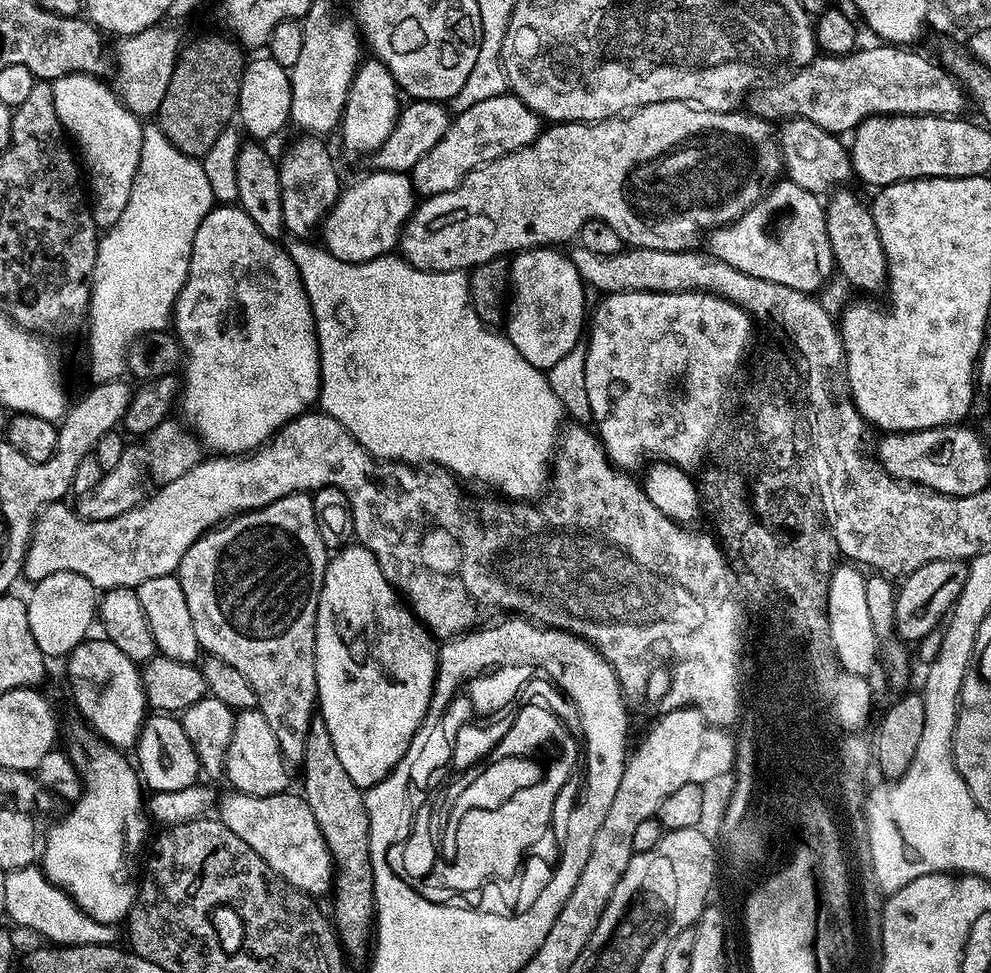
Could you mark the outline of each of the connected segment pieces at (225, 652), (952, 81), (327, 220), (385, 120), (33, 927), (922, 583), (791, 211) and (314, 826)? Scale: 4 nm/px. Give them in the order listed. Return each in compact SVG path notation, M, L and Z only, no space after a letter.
M295 492L286 498L278 498L278 502L270 502L270 506L255 508L253 512L241 512L231 520L206 532L186 550L178 569L178 579L182 586L182 594L186 594L186 606L190 606L190 622L194 622L194 634L198 638L201 649L208 656L217 656L222 662L234 666L238 674L246 677L246 682L254 686L256 707L270 722L270 730L274 730L274 738L278 738L280 753L289 765L299 765L306 750L306 732L318 708L316 698L316 615L318 614L318 598L322 594L322 582L326 574L326 566L330 559L330 549L322 542L322 534L318 534L318 522L314 518L312 497L307 492Z
M880 42L877 45L877 48L861 47L847 56L817 55L805 68L795 69L789 75L792 76L789 80L784 80L781 84L772 82L753 91L746 100L747 111L769 122L776 122L781 118L809 120L814 122L814 126L822 126L822 130L837 134L851 133L863 120L871 116L959 117L963 113L960 111L964 108L964 100L966 104L964 86L943 64L935 59L927 60L922 53L912 52L916 50L908 46L897 46L887 42Z
M372 170L369 176L354 181L349 188L347 185L324 217L322 247L334 258L351 264L389 255L399 245L404 224L412 216L417 203L409 173Z
M365 59L353 74L352 85L349 86L345 100L343 119L338 127L338 135L344 139L345 150L368 154L379 148L396 125L396 117L401 111L402 93L390 70L381 60Z
M39 867L19 868L7 873L3 877L3 884L6 886L6 902L3 904L3 911L8 911L8 916L16 924L21 924L24 928L29 928L32 932L37 932L40 936L45 936L45 941L56 946L65 944L110 944L113 943L113 925L103 924L94 918L90 918L74 901L68 897L67 892L56 885L51 884Z
M939 560L926 562L926 566L918 566L918 570L909 572L903 577L895 593L894 606L895 635L901 641L920 640L932 631L941 627L942 621L951 612L958 594L962 594L962 586L966 586L968 565L962 560Z
M787 178L773 184L762 200L732 224L707 233L706 244L707 240L706 252L711 259L726 262L726 266L734 266L734 270L742 270L742 274L790 286L790 290L819 293L834 275L821 197L802 190L802 186Z
M235 790L229 796L221 795L218 800L218 819L222 821L270 870L277 872L290 886L306 892L313 898L320 898L324 891L334 884L332 855L318 830L318 822L303 795L289 790L269 796L251 796Z

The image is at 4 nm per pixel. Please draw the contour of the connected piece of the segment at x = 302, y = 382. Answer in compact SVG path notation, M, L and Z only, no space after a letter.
M239 206L213 207L212 211L206 214L202 226L198 226L198 234L194 234L192 253L188 259L188 277L178 294L176 305L172 307L170 324L186 357L182 364L184 412L192 423L191 431L198 437L201 445L205 449L213 448L211 451L216 454L239 456L255 452L261 444L267 444L273 439L288 421L296 416L303 416L320 398L320 351L310 302L295 262L289 258L287 251L278 245L280 244L275 239L267 237Z

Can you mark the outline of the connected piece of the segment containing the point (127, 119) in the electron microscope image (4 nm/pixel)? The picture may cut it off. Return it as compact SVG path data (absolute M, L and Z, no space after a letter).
M71 72L51 81L51 85L54 110L86 173L92 221L97 229L107 230L122 218L122 210L126 210L126 202L130 202L130 190L142 154L144 124L141 117L134 115L115 91L100 80L103 79L86 72Z

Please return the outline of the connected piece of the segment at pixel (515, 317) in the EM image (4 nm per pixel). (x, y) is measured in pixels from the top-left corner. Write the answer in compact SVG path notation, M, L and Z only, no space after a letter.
M556 246L527 248L525 252L515 253L510 260L510 307L506 312L506 335L518 350L518 354L522 354L526 362L541 370L551 368L560 358L564 358L578 347L586 328L586 285L580 279L571 257L565 253L563 256L560 252L563 251Z

